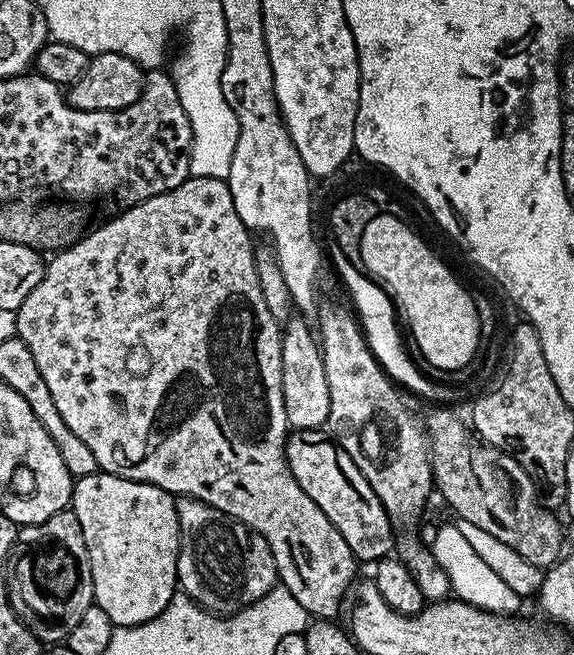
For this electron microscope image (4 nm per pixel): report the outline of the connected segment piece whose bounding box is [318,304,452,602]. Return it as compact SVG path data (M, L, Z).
M336 304L323 308L324 305L318 312L318 343L326 366L326 386L330 386L327 431L340 449L354 458L354 466L362 470L374 494L378 494L378 502L382 502L395 532L395 555L414 574L414 582L418 582L425 601L449 599L450 578L438 566L431 547L420 540L417 528L428 499L434 496L432 458L425 429L396 393L398 388L392 377L376 361L357 317Z

